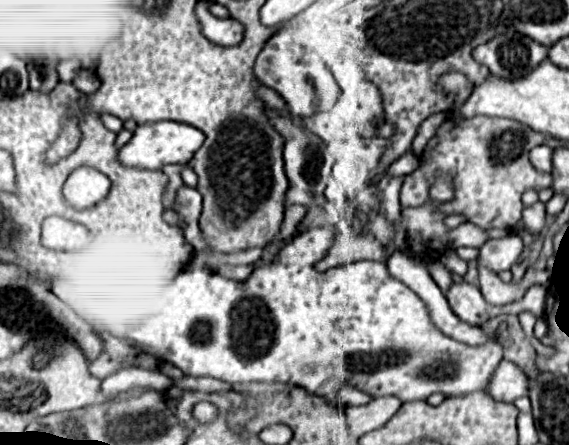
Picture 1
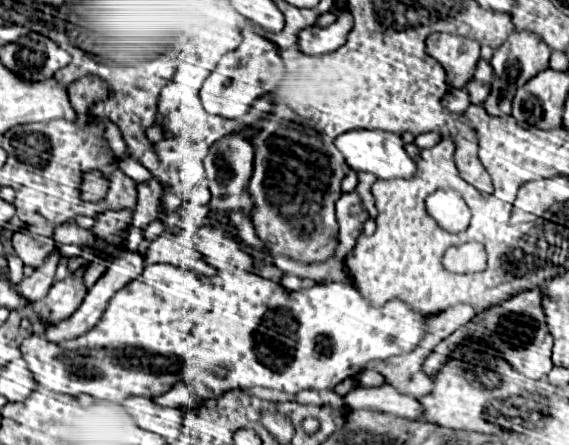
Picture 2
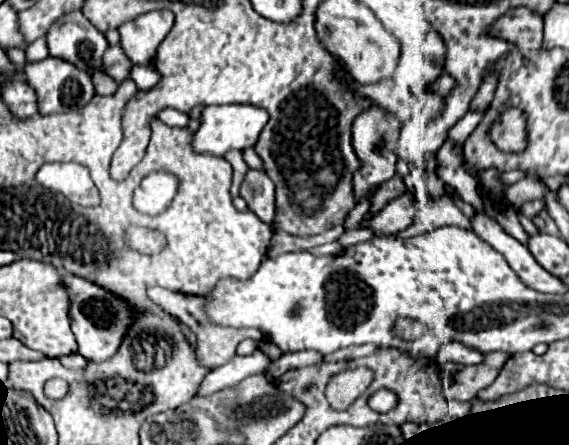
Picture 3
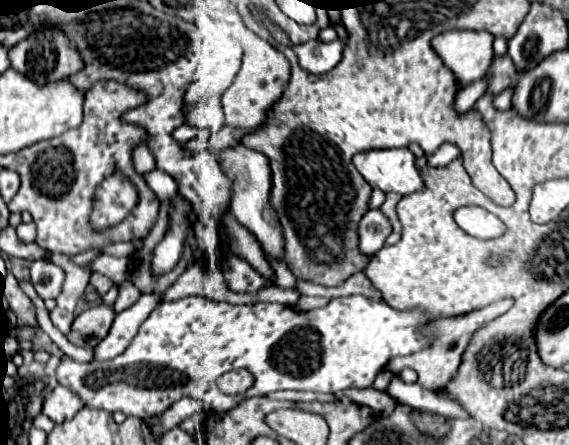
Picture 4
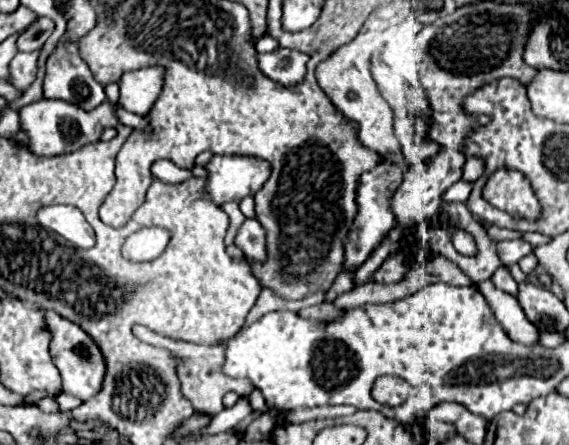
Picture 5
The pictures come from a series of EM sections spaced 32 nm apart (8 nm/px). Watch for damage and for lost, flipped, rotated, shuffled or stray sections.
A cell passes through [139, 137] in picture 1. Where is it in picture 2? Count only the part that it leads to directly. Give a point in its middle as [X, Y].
[382, 154]

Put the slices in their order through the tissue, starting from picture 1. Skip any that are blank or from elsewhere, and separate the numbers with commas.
1, 2, 3, 4, 5

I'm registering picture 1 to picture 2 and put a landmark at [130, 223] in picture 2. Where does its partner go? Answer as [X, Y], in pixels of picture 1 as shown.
[404, 222]

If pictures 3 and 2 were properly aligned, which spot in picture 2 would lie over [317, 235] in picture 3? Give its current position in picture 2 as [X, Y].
[303, 268]

